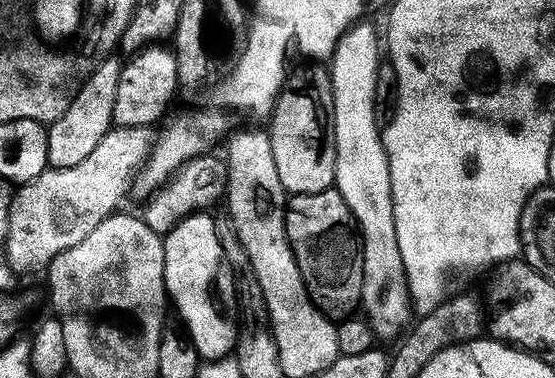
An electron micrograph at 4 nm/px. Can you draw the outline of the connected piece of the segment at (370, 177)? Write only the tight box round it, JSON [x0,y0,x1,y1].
[330,20,413,339]

